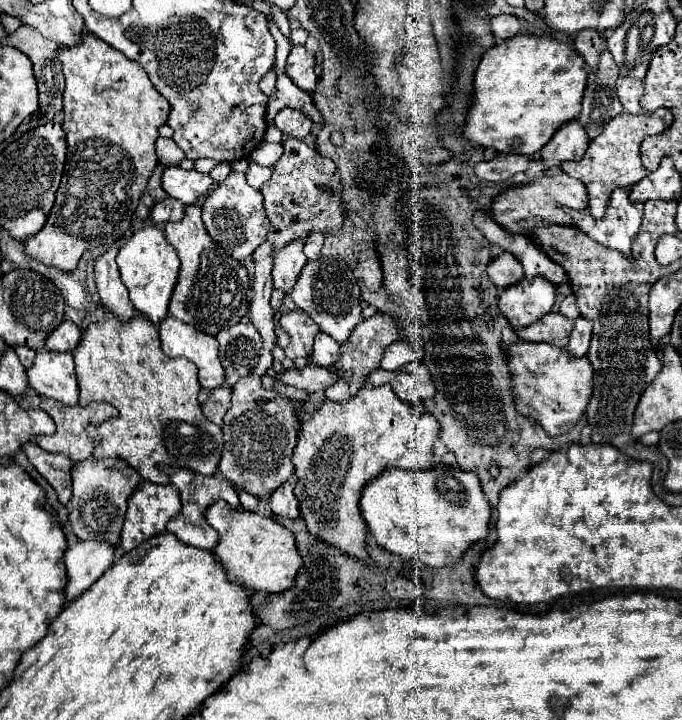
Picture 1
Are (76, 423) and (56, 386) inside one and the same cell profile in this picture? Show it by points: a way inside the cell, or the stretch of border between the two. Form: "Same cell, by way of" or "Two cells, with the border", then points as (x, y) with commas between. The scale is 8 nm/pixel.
Two cells, with the border (38, 394), (46, 398), (59, 400), (62, 404), (67, 404), (68, 406), (76, 406), (78, 403)

